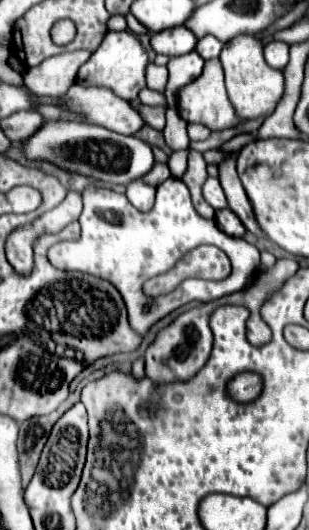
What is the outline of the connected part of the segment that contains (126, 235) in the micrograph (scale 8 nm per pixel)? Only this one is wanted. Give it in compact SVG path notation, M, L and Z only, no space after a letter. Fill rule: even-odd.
M169 177L167 181L163 181L159 187L157 187L157 199L155 199L155 205L151 211L147 213L139 213L129 201L125 195L121 193L115 193L111 189L105 189L105 187L87 187L83 191L83 213L79 217L79 223L81 223L81 237L77 241L61 241L61 243L55 243L51 249L49 249L49 261L57 267L57 269L65 269L65 271L83 271L83 273L89 273L89 275L95 275L95 277L101 277L101 279L107 279L109 283L113 283L117 287L117 291L121 293L125 305L127 305L127 313L129 313L129 325L133 327L133 331L137 331L141 337L145 337L145 333L151 329L151 325L155 325L159 319L167 317L171 311L179 309L181 305L187 305L191 301L201 301L201 303L207 303L207 301L213 301L213 299L219 299L223 295L231 295L235 291L241 291L249 277L259 269L259 251L249 245L245 239L235 239L235 237L229 237L225 235L223 231L217 229L215 221L213 219L205 219L201 215L197 215L193 203L191 203L191 195L189 195L189 189L185 187L185 183L181 179L173 179ZM199 245L219 245L219 249L225 251L225 255L231 259L231 265L233 265L233 273L231 277L223 279L221 283L217 281L201 281L201 279L185 279L183 283L179 283L171 293L163 295L163 297L147 297L143 293L143 283L147 279L151 279L151 275L161 275L161 273L167 273L171 267L177 265L177 261L187 253L191 251L191 247L199 247Z

